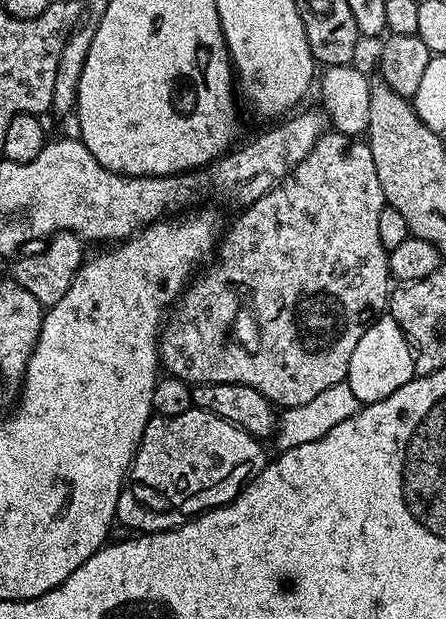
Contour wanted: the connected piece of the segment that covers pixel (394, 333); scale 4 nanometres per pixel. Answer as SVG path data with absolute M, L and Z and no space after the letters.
M383 314L367 326L360 342L356 342L345 383L349 384L352 394L356 394L359 405L365 406L388 398L388 394L396 394L396 390L413 380L415 375L414 352L402 328L390 315Z

